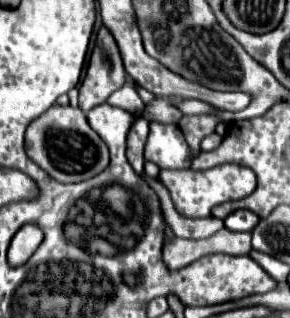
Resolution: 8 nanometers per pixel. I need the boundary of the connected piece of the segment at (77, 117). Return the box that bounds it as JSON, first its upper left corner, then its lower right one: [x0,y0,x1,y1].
[25,104,109,184]

